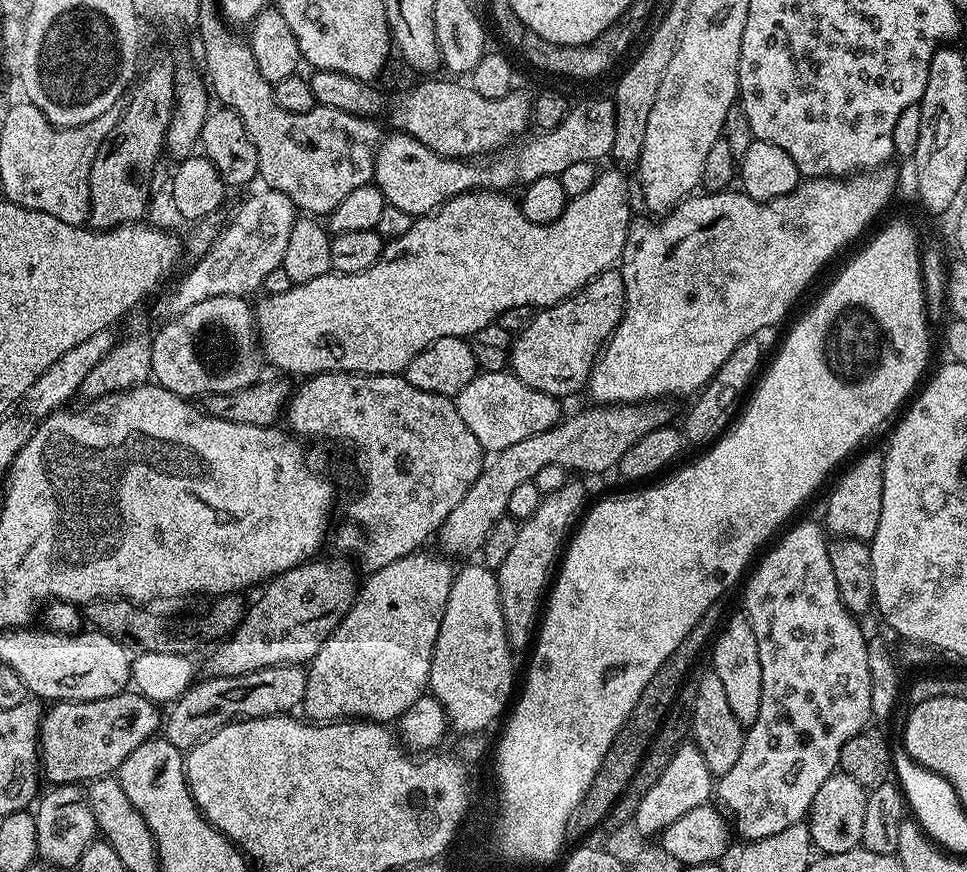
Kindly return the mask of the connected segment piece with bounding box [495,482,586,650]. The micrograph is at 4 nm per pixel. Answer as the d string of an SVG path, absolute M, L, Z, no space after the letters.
M565 482L556 492L547 493L541 499L538 510L534 510L534 514L521 523L518 538L514 538L510 554L506 554L506 562L502 562L502 566L495 569L496 581L500 587L504 629L513 649L529 647L538 628L538 617L545 603L546 589L553 579L554 569L569 543L570 533L577 527L585 508L584 488L580 484Z

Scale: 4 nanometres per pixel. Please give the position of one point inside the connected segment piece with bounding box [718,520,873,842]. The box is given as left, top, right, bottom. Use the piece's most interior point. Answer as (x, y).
(816, 688)

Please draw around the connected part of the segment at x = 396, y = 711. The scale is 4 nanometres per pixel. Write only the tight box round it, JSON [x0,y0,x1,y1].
[302,550,454,725]

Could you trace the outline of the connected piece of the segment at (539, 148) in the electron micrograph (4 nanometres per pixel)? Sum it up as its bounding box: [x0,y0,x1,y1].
[374,99,616,218]

